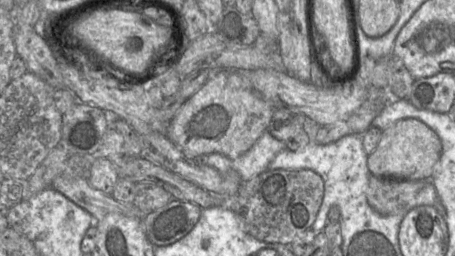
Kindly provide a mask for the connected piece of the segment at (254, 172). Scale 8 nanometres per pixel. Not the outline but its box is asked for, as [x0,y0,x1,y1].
[206,130,285,183]

